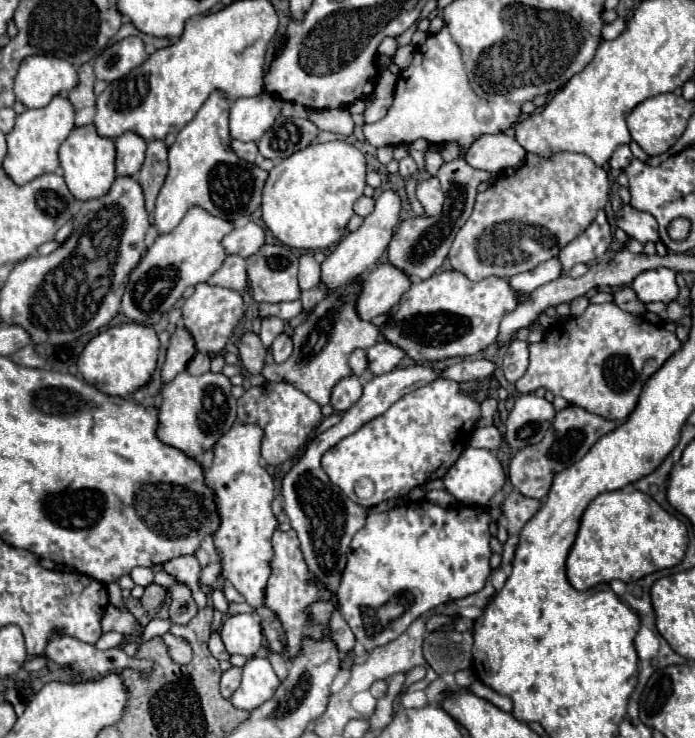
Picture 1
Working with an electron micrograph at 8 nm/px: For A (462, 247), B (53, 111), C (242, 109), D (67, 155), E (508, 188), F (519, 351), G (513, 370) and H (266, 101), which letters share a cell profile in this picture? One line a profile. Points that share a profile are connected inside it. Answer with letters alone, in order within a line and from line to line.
A E
B
C H
D
F G

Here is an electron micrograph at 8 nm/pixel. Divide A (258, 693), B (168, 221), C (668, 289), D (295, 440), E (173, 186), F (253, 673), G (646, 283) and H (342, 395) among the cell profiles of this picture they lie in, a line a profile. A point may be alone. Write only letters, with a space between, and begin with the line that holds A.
A F
B E
C G
D
H

